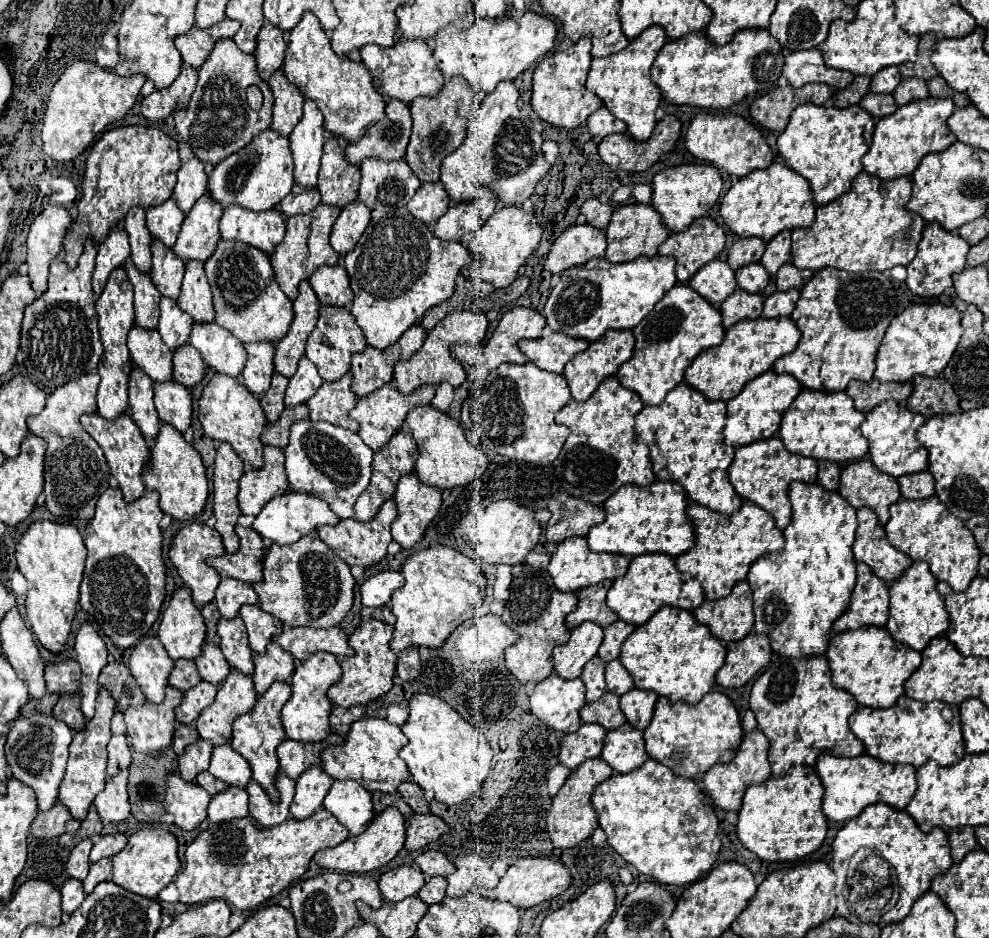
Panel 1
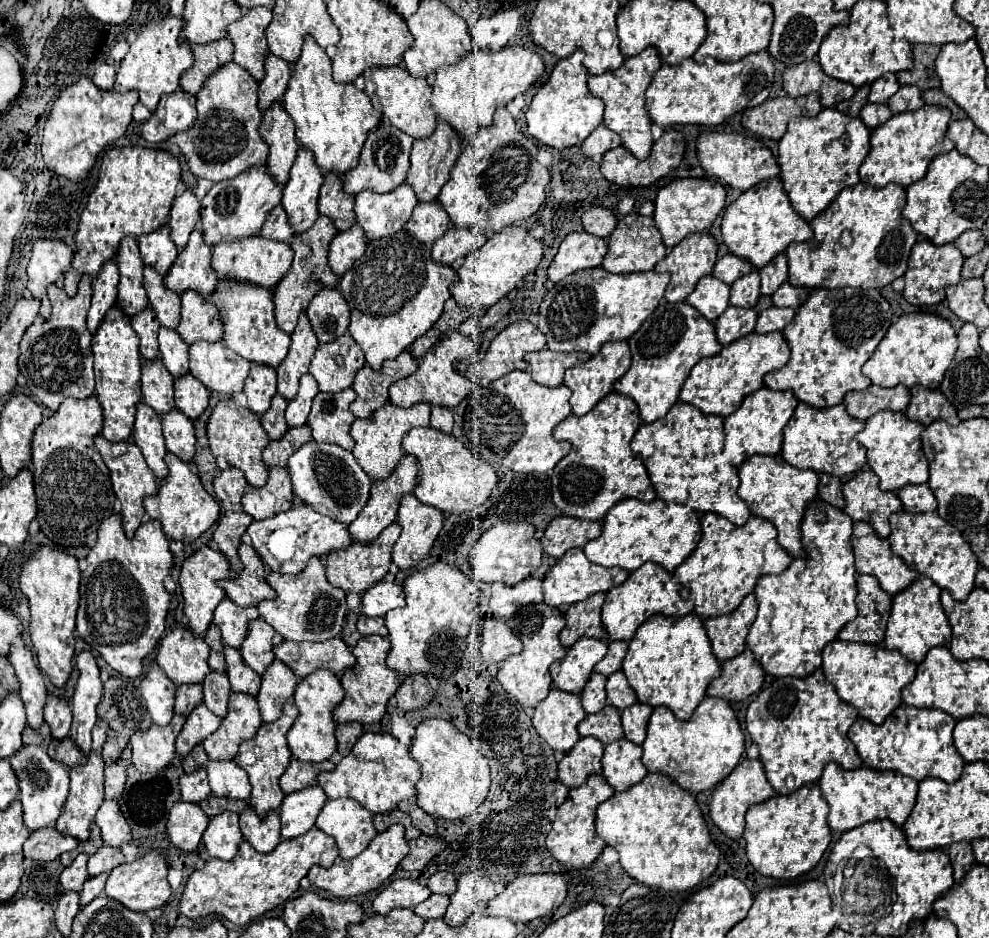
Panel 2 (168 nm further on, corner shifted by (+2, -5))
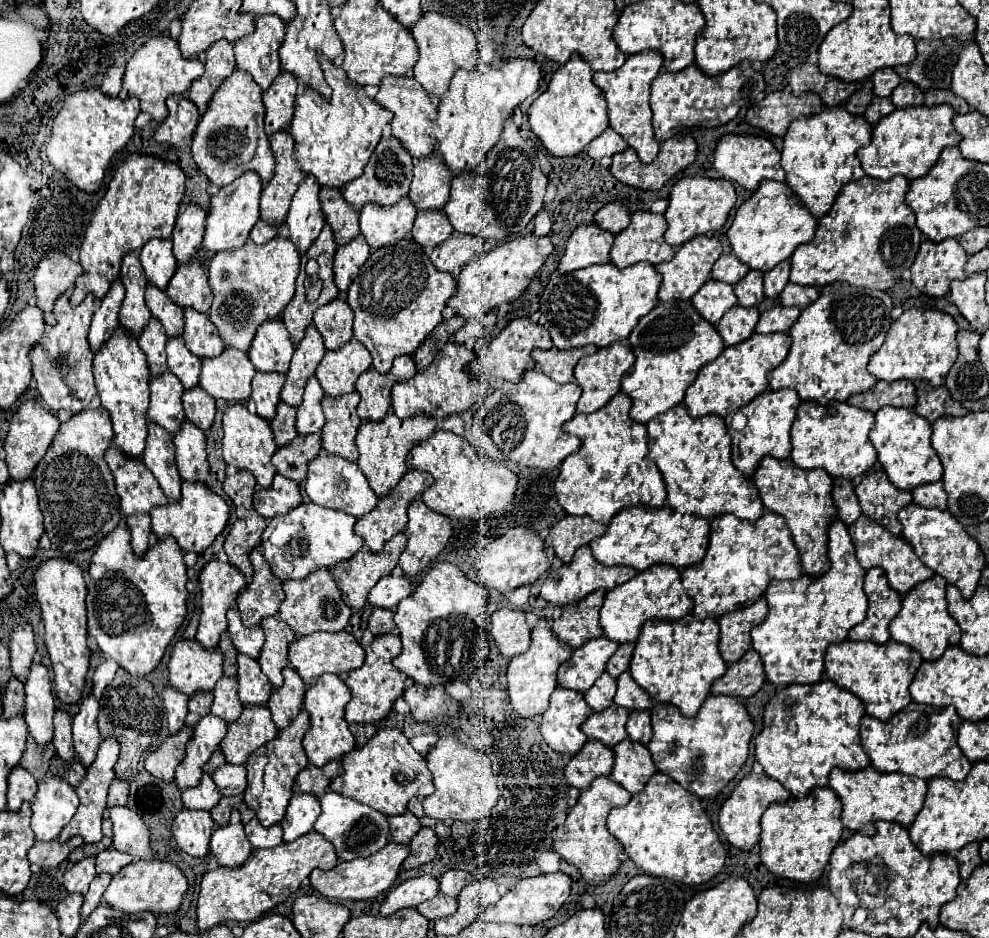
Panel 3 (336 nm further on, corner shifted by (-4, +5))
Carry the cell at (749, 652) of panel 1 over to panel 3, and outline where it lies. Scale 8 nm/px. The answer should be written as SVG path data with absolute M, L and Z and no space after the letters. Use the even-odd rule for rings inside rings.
M749 649L737 663L727 667L727 673L719 677L711 693L713 695L731 695L731 697L749 697L761 689L765 683L765 669L761 657Z

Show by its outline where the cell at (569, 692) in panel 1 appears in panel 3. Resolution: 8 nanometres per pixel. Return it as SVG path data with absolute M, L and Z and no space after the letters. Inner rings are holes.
M557 687L551 695L549 709L543 713L541 735L547 739L551 749L563 755L575 755L587 741L587 735L581 731L581 723L591 713L593 711L583 693Z

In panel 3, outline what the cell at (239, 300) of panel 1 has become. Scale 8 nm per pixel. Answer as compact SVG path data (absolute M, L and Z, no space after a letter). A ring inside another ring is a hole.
M267 319L257 327L257 333L249 347L249 359L257 371L279 371L287 373L289 361L295 347L289 339L285 323L277 319Z

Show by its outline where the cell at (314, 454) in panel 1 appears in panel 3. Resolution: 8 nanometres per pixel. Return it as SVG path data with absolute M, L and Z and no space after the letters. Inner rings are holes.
M325 451L309 461L305 491L307 491L307 495L313 503L329 507L329 509L343 511L343 513L353 515L353 517L361 517L367 511L371 511L377 505L377 499L379 499L371 491L371 487L367 483L367 477L363 475L357 461L347 461L339 455L327 455Z

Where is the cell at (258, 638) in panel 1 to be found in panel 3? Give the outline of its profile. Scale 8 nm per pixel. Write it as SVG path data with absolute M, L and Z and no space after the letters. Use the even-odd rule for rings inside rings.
M267 617L261 621L261 627L265 631L265 645L257 657L263 673L271 681L273 687L279 687L283 683L283 667L287 665L287 645L295 639L295 633L291 627L281 621L279 617Z

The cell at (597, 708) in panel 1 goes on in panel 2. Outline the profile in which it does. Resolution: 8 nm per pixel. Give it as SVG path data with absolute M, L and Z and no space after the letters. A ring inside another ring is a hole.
M605 707L601 713L587 715L579 723L579 735L581 737L597 737L603 745L609 745L617 739L623 739L623 727L621 727L621 717L619 711L613 707Z

